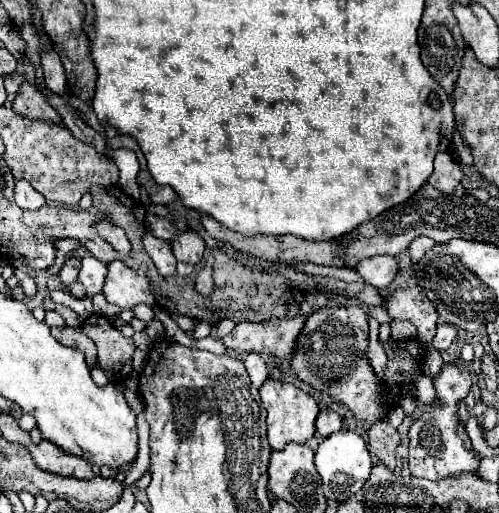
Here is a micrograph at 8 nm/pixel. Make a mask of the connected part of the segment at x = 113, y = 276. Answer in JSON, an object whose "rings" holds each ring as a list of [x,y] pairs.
{"rings":[[[122,260],[108,264],[104,296],[110,304],[116,304],[120,308],[134,308],[140,302],[152,306],[156,302],[144,268],[128,268]]]}

